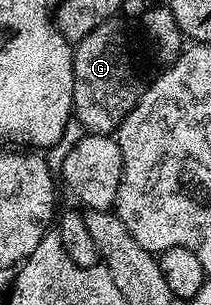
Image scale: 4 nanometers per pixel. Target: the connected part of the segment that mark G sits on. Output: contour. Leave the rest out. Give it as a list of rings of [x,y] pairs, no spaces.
[[[115,17],[104,21],[88,37],[77,40],[74,49],[74,114],[73,118],[91,135],[113,136],[119,125],[138,104],[144,82],[134,68],[134,55],[126,40],[123,20]]]

